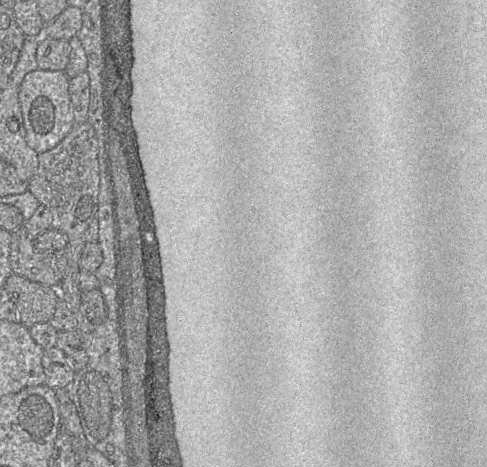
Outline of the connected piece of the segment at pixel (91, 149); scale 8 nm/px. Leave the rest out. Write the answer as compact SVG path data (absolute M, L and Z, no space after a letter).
M89 122L75 123L70 132L54 148L38 154L38 167L28 182L27 190L51 213L52 228L63 233L67 238L67 246L65 247L68 259L67 271L58 287L58 291L62 301L68 305L76 319L76 331L79 333L80 343L82 343L82 336L87 336L95 327L81 312L82 292L78 286L78 275L81 271L80 257L86 244L84 232L93 221L97 221L99 195L98 144L94 129Z

